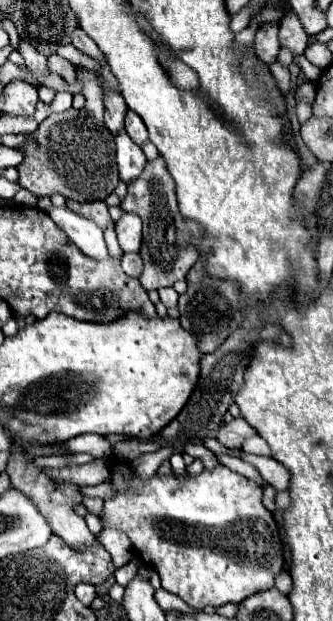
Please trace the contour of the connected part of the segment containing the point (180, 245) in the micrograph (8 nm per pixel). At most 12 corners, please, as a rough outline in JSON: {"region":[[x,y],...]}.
{"region":[[163,158],[121,202],[143,220],[141,286],[185,280],[199,226],[179,214]]}

